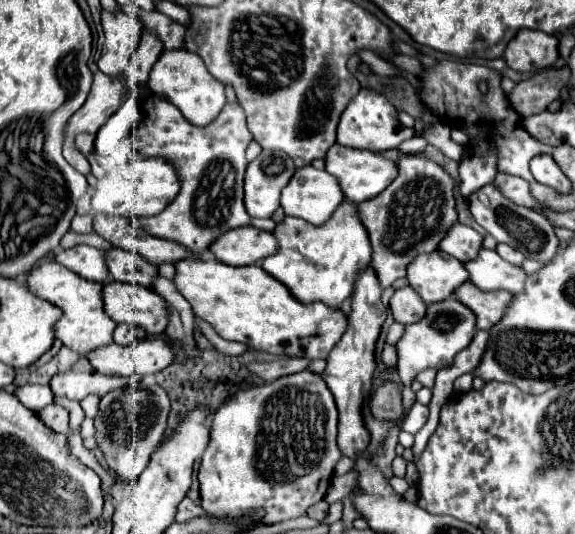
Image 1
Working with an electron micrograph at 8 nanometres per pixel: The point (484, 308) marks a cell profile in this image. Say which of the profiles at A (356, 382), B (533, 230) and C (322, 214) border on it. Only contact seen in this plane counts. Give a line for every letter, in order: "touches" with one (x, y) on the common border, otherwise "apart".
A: apart
B: apart
C: apart

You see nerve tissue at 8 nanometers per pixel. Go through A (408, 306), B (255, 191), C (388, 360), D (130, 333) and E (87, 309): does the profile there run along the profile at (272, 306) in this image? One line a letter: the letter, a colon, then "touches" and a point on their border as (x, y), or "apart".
A: apart
B: apart
C: apart
D: apart
E: apart

